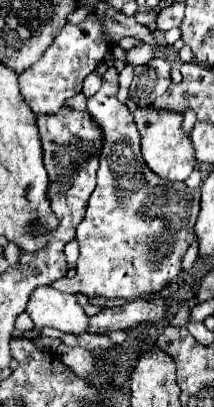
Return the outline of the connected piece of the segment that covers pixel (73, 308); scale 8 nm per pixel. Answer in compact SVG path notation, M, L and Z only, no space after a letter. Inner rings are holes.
M40 286L30 294L26 312L30 314L38 330L50 326L60 332L80 336L86 334L90 328L88 316L78 304L76 296L62 294L52 286Z

